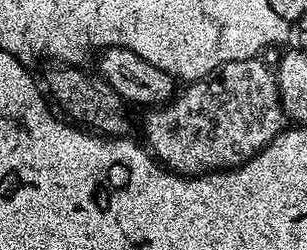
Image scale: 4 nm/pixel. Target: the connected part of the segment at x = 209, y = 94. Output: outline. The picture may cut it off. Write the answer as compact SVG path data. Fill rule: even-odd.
M253 58L226 62L201 80L193 80L187 86L181 87L167 104L153 107L149 111L152 113L144 120L145 138L143 137L152 155L165 168L171 168L179 176L198 176L202 169L236 168L257 156L286 127L275 71L271 67L267 68L262 61L263 59Z

